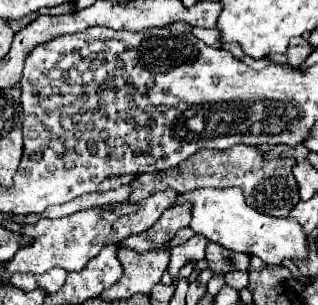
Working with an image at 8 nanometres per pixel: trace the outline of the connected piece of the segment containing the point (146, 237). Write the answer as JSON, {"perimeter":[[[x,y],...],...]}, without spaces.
{"perimeter":[[[188,204],[176,206],[176,208],[168,208],[160,220],[146,232],[130,236],[126,240],[122,240],[118,246],[120,248],[130,248],[136,252],[146,252],[146,250],[154,250],[160,248],[164,244],[168,244],[168,240],[180,230],[186,228],[190,220],[190,212],[188,212]]]}

